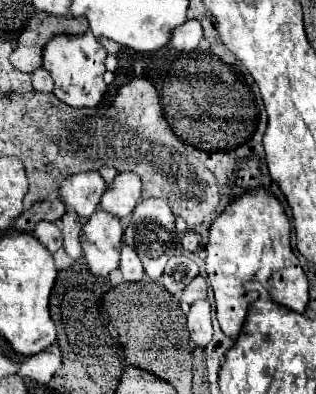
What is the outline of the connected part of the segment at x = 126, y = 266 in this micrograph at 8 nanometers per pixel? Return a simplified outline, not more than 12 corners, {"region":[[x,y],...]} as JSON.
{"region":[[127,244],[121,248],[123,278],[139,282],[145,270],[139,256]]}

